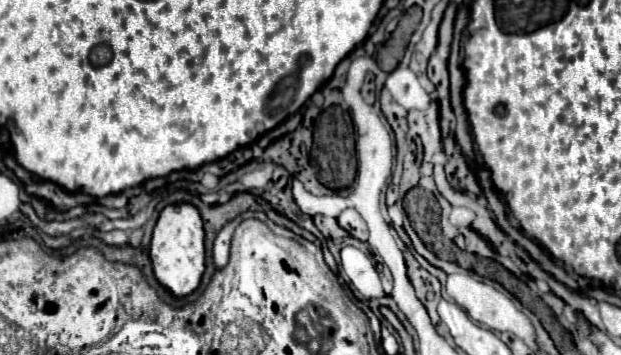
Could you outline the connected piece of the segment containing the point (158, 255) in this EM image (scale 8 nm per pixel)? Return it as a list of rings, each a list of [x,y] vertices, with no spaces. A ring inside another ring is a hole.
[[[177,203],[167,205],[155,225],[149,255],[153,263],[155,277],[163,287],[167,287],[175,297],[185,297],[191,291],[197,289],[201,275],[205,271],[205,231],[203,231],[203,219],[199,215],[199,209],[191,203]]]

